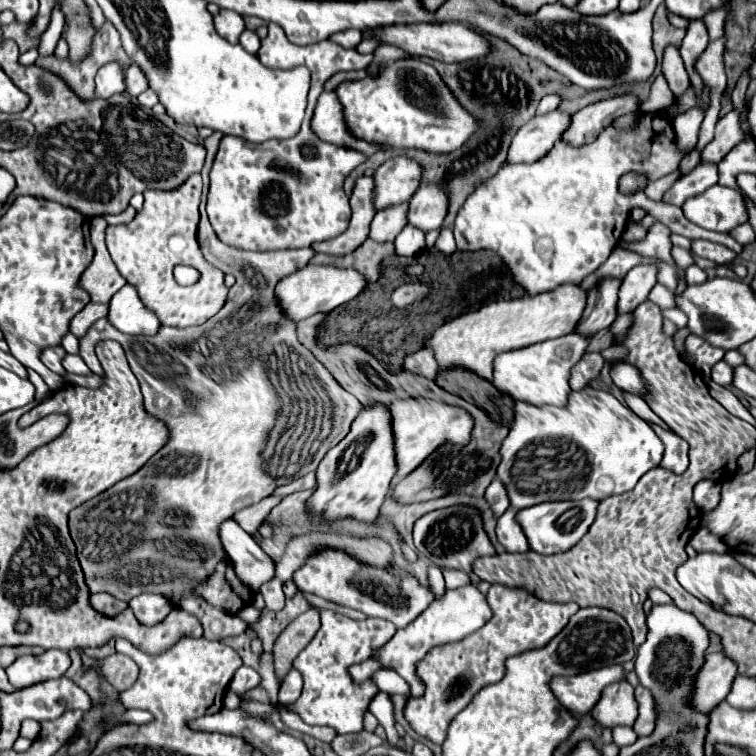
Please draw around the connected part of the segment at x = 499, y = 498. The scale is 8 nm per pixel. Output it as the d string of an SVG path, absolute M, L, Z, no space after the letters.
M498 478L488 486L488 490L486 490L486 502L490 504L490 510L494 512L496 518L502 516L504 510L508 510L510 500L508 500L508 494L506 494L504 484L500 484Z

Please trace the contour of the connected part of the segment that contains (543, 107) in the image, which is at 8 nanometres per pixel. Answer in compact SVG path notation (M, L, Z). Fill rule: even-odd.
M555 94L545 96L539 103L536 113L544 115L555 110L560 103L560 97Z

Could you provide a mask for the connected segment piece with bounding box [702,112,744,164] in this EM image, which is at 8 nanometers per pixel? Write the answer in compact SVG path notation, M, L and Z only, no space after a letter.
M728 112L726 116L722 116L718 120L714 140L702 150L702 162L704 164L718 164L742 140L744 140L744 134L738 126L738 114Z

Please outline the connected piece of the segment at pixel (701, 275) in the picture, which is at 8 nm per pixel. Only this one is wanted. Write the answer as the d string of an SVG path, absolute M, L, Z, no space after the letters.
M688 266L686 270L684 270L684 276L686 276L686 282L688 284L700 284L700 282L706 282L706 272L704 270L700 270L698 266Z

